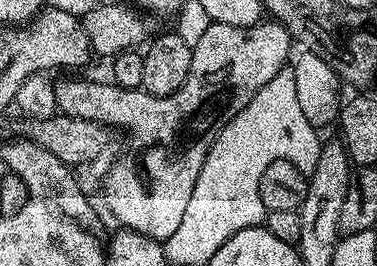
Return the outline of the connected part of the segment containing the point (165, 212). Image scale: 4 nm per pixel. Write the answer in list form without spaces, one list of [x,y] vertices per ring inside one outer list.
[[[269,19],[263,20],[261,23],[248,27],[228,27],[227,25],[216,25],[213,23],[205,26],[207,29],[195,40],[192,45],[192,67],[188,67],[188,79],[184,83],[184,87],[180,87],[180,91],[176,91],[167,97],[153,97],[151,93],[146,93],[140,89],[125,89],[113,83],[105,85],[102,81],[54,81],[54,90],[56,91],[56,103],[59,110],[63,114],[79,117],[85,121],[97,121],[98,124],[107,126],[115,131],[127,133],[131,137],[130,145],[134,150],[127,157],[119,156],[114,167],[110,171],[108,181],[106,183],[106,199],[110,207],[110,213],[119,222],[121,228],[131,229],[140,235],[148,235],[152,240],[159,243],[165,243],[168,238],[176,231],[176,227],[180,227],[180,222],[184,219],[184,211],[188,208],[188,199],[192,199],[192,187],[196,187],[196,179],[200,175],[200,171],[204,167],[204,159],[208,155],[208,151],[212,147],[212,143],[217,139],[218,132],[230,122],[230,120],[240,111],[244,111],[244,107],[248,107],[248,103],[256,95],[256,91],[260,91],[260,87],[264,87],[264,83],[268,83],[268,79],[272,79],[282,69],[287,68],[288,62],[291,60],[292,42],[288,31],[284,31],[284,27],[280,27],[276,21]]]

